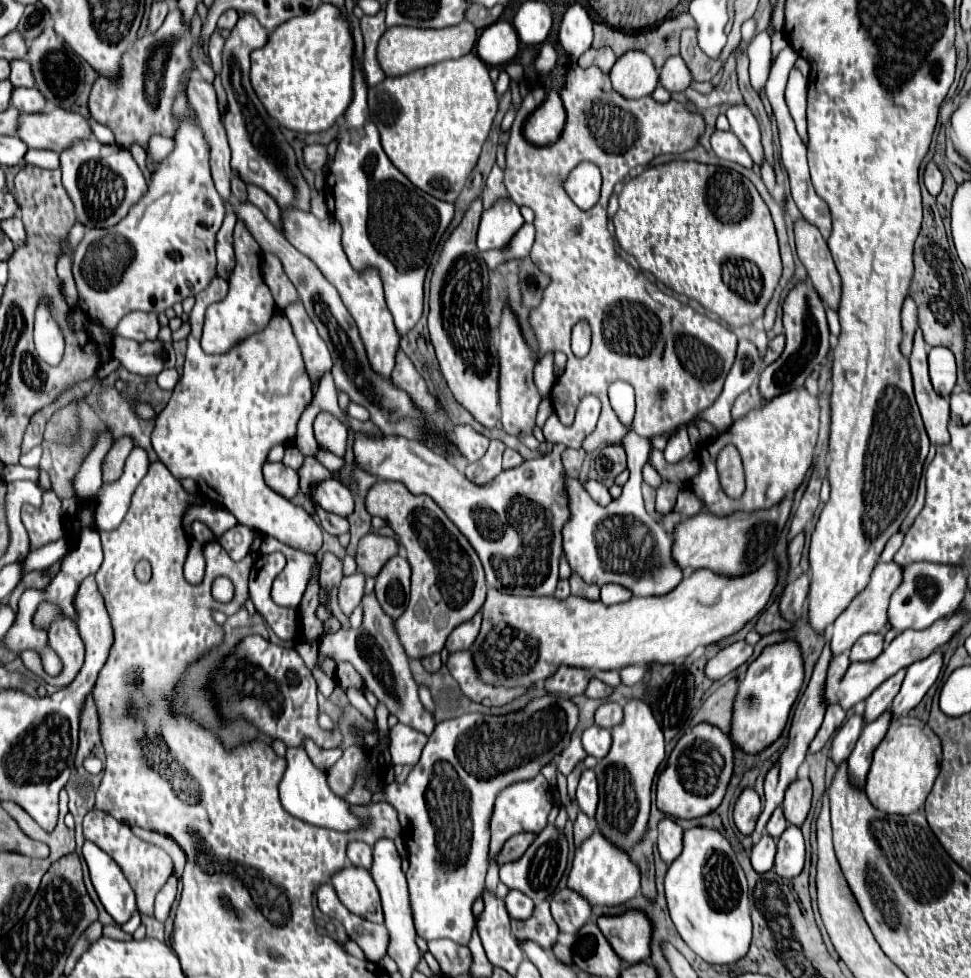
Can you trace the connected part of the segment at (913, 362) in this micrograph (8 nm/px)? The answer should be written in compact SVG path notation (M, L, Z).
M921 329L915 331L913 351L909 357L911 375L913 375L913 389L915 389L915 401L919 405L927 435L933 445L943 445L949 439L947 433L947 421L949 421L949 401L939 397L929 381L927 371L927 349L921 335Z

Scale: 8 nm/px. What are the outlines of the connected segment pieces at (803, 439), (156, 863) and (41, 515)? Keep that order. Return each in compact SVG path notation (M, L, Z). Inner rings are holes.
M805 387L781 393L779 397L765 403L761 409L749 411L737 419L725 433L707 441L701 451L701 471L691 479L691 489L699 499L705 501L705 509L715 515L727 515L733 511L757 511L777 505L783 497L795 493L811 467L813 449L819 435L819 401ZM725 445L735 445L741 453L745 467L745 493L739 499L731 499L721 489L715 459Z
M91 809L85 815L85 819L83 819L83 835L85 835L85 839L93 841L99 849L103 849L111 859L117 861L117 865L121 867L121 871L125 873L129 885L135 891L137 909L143 915L153 915L155 895L157 895L157 891L165 885L165 881L173 873L173 861L171 861L171 857L161 847L135 837L133 831L127 825L115 821L109 813L103 813L99 809Z
M43 495L41 507L25 505L21 511L23 525L29 533L31 551L39 549L63 535L63 511L57 495Z

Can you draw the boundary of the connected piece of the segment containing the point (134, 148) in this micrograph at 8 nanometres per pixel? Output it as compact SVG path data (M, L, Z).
M133 144L129 148L129 151L131 152L137 164L140 166L140 169L142 170L143 175L146 178L146 180L150 181L151 172L147 169L148 159L147 159L145 150L141 146L137 144Z

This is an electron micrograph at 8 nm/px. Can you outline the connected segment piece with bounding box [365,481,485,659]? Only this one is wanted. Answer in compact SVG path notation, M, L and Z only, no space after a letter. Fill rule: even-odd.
M377 481L367 491L365 509L369 515L385 519L407 549L407 561L413 571L411 597L403 617L395 623L405 653L413 659L439 653L445 647L447 635L457 625L471 619L485 601L485 573L477 553L431 497L411 495L401 483ZM431 585L437 585L441 591L439 603L435 603L429 595Z

